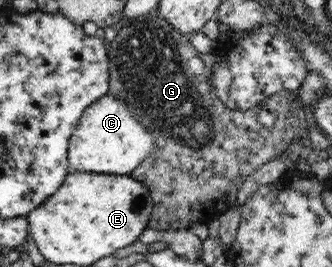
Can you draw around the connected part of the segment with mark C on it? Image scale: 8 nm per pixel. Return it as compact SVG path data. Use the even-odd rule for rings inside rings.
M106 95L83 111L70 138L68 159L73 171L129 174L149 156L151 149L151 134L143 123L139 122L125 102Z

